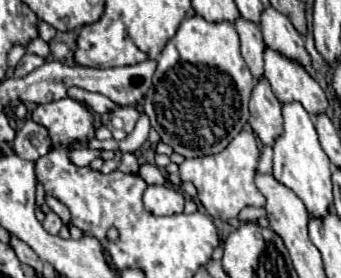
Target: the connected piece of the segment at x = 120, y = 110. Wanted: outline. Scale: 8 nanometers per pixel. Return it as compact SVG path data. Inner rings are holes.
M115 106L115 110L111 112L111 116L119 116L125 122L125 134L131 134L135 128L135 122L139 118L139 112L133 106Z

